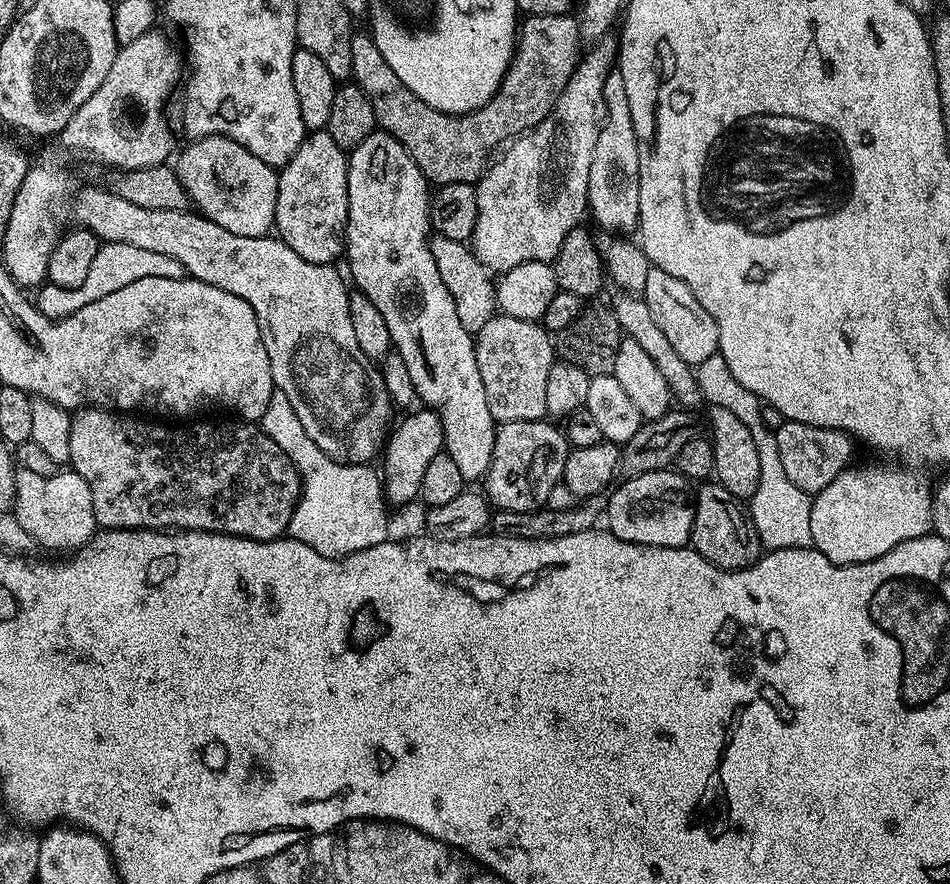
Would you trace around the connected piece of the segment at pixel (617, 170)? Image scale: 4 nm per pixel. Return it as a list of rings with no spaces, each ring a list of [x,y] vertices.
[[[614,70],[606,78],[604,87],[604,119],[600,125],[598,146],[594,146],[594,162],[590,162],[588,209],[602,227],[613,228],[616,234],[628,234],[640,223],[639,193],[638,142],[630,118],[630,102],[626,102],[622,74]]]

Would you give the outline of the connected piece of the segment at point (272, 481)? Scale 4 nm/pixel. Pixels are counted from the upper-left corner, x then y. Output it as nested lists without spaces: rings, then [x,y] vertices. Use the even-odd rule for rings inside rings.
[[[103,408],[80,410],[72,416],[70,426],[71,471],[77,472],[90,486],[90,498],[94,498],[96,523],[104,530],[179,530],[181,532],[221,532],[223,536],[244,536],[247,540],[278,540],[287,533],[288,523],[300,501],[300,475],[295,466],[278,450],[276,443],[264,432],[263,427],[239,418],[228,418],[225,424],[192,424],[189,428],[167,428],[164,424],[151,424],[148,420],[136,420],[135,415],[121,414]]]

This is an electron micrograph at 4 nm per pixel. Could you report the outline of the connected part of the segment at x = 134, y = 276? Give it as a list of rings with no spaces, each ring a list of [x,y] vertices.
[[[104,242],[101,243],[98,254],[94,257],[94,262],[90,262],[90,271],[86,274],[82,286],[63,288],[45,283],[35,293],[34,303],[38,311],[46,314],[46,318],[61,320],[78,310],[82,310],[82,306],[90,306],[90,302],[98,302],[98,298],[106,298],[106,294],[114,294],[114,290],[122,290],[122,286],[130,286],[130,282],[138,282],[138,278],[183,280],[185,276],[183,266],[166,254],[154,254],[154,250],[142,250],[142,246],[130,246],[122,242],[114,242],[113,244]]]

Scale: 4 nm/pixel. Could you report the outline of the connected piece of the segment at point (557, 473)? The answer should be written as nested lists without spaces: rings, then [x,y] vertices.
[[[547,419],[527,420],[526,422],[506,422],[496,429],[496,441],[494,442],[494,454],[490,458],[488,472],[482,481],[483,491],[489,501],[502,512],[533,512],[535,508],[545,507],[552,496],[552,491],[564,479],[566,470],[566,458],[570,451],[570,443],[563,431],[555,423]]]

